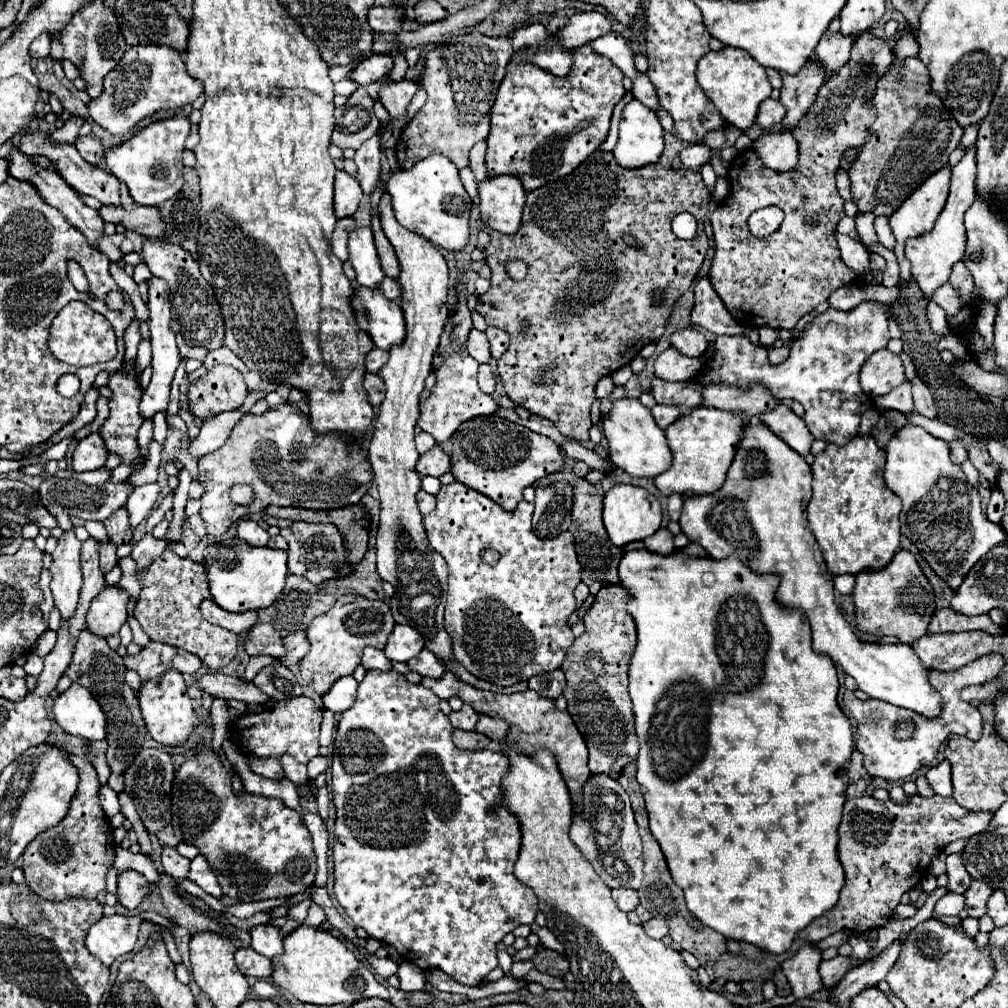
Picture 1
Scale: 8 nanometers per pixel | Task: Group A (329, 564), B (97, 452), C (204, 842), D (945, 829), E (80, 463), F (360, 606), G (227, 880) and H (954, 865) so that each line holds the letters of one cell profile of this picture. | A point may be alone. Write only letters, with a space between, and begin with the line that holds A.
A
B E
C G
D
F
H

